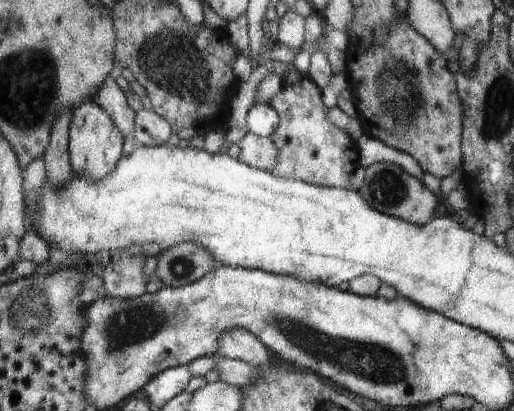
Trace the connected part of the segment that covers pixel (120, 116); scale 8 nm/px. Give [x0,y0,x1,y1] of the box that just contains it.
[95,75,136,135]

